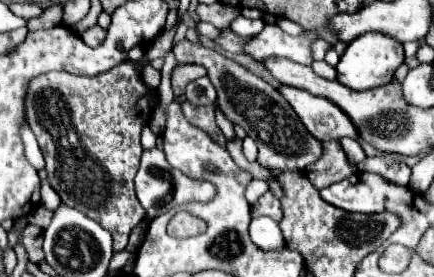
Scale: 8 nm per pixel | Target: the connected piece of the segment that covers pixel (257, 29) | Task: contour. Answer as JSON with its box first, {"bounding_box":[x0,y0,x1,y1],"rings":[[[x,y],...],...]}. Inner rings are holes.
{"bounding_box":[231,17,265,39],"rings":[[[241,17],[241,19],[235,19],[235,23],[231,23],[231,31],[237,33],[237,35],[241,35],[241,37],[247,37],[247,39],[259,35],[263,31],[263,27],[265,27],[263,19],[251,21],[251,19]]]}

